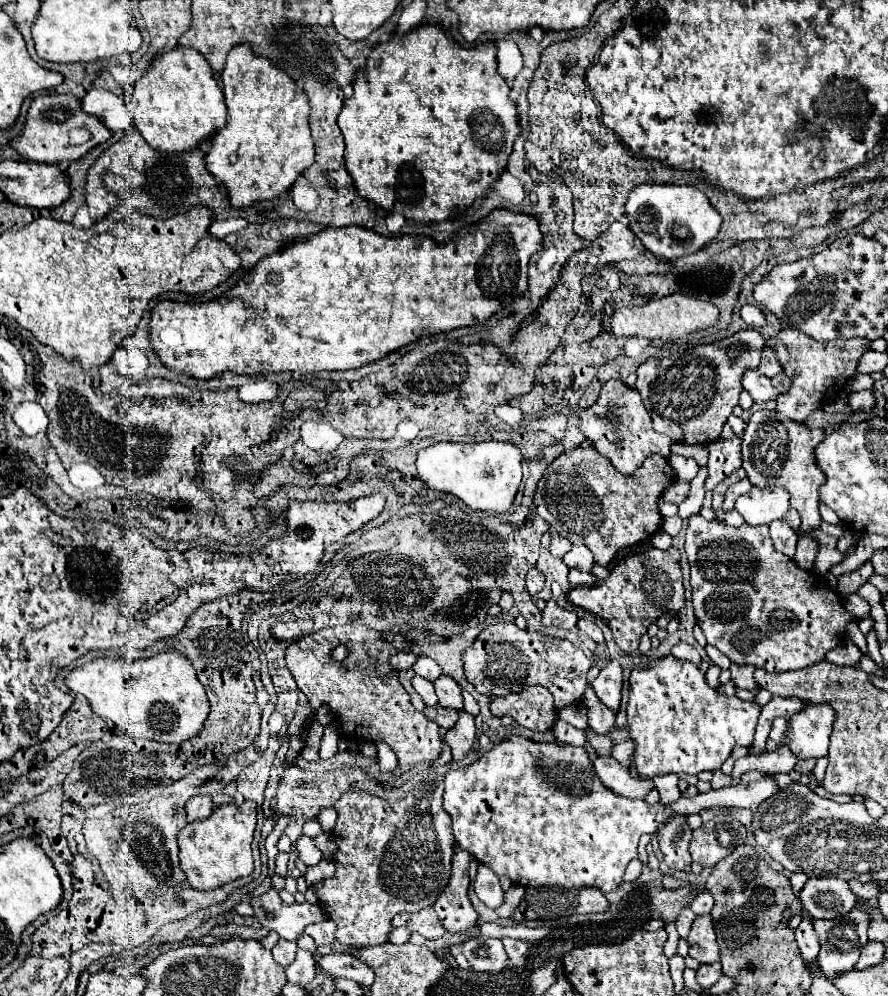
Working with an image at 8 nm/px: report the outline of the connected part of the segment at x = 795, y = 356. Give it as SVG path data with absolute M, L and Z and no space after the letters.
M782 329L778 333L778 341L774 345L774 351L784 367L784 373L790 377L792 385L786 393L778 397L778 407L782 415L790 417L792 421L804 421L814 409L822 405L822 401L832 395L838 387L842 387L850 377L856 375L856 367L860 357L870 351L870 341L864 339L838 339L830 343L820 343L800 329Z

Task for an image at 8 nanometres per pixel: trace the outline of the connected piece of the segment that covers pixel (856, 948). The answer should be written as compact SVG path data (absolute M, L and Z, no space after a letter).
M854 907L848 915L834 921L814 921L820 935L818 963L828 977L854 969L860 949L868 943L866 931L870 921L870 913L862 907Z

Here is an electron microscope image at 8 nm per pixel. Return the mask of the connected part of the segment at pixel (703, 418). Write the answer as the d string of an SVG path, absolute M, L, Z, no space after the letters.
M744 329L722 341L696 345L684 353L644 361L638 367L636 389L652 417L656 433L686 445L706 445L716 441L728 415L738 405L742 373L758 367L764 343L764 337L756 329Z

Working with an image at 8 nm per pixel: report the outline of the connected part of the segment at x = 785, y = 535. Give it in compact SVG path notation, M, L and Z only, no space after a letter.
M774 521L774 523L770 523L770 535L772 535L772 541L774 541L776 549L780 553L784 553L786 557L794 559L798 535L786 525L786 521Z

